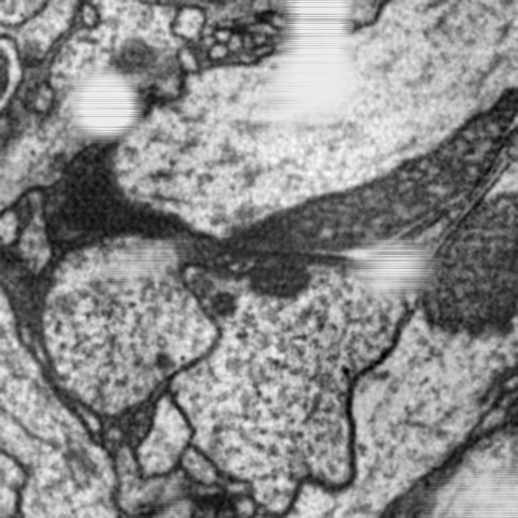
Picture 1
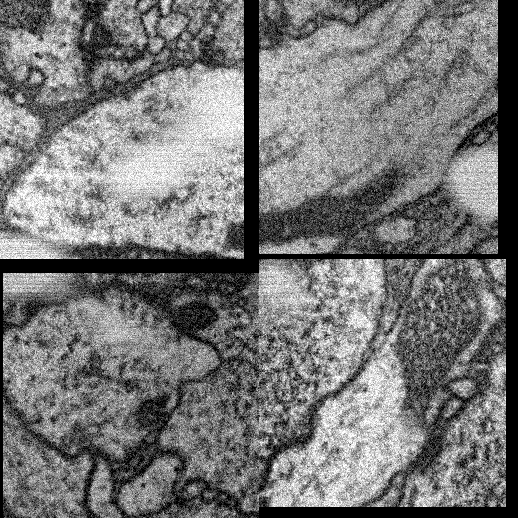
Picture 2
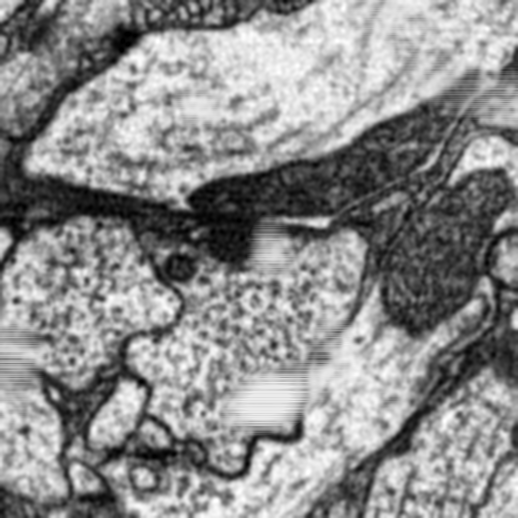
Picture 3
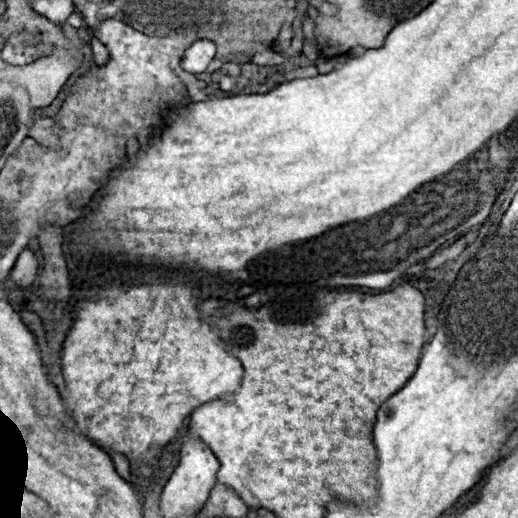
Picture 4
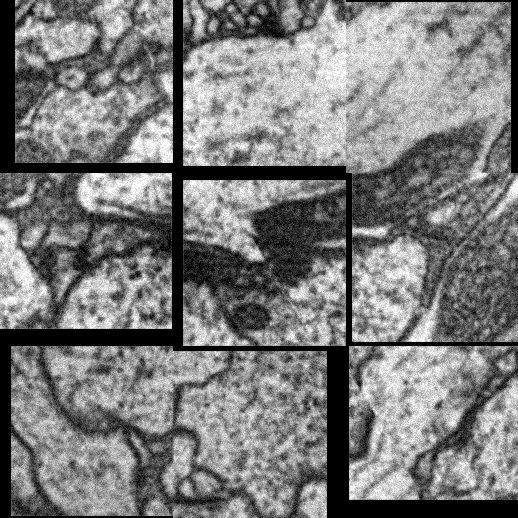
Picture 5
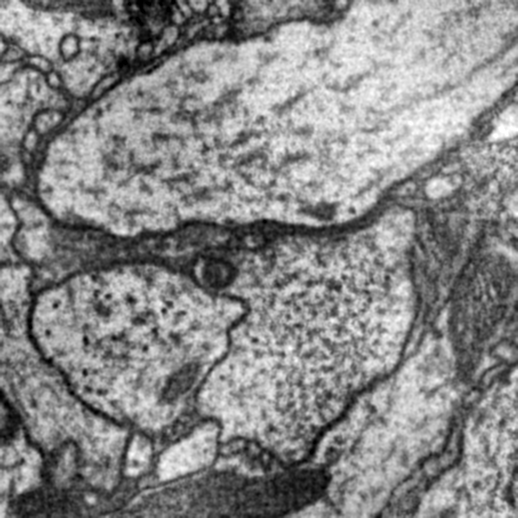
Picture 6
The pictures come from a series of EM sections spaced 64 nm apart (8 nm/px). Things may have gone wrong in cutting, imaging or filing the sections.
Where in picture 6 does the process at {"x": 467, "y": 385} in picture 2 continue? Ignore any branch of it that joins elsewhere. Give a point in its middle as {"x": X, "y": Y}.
{"x": 507, "y": 352}

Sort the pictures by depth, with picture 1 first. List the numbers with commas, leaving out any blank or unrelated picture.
1, 4, 3, 5, 2, 6

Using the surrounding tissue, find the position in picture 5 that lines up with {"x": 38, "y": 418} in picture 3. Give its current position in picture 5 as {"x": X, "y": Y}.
{"x": 118, "y": 460}

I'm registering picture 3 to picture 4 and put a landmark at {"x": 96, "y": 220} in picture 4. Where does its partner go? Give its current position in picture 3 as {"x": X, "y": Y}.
{"x": 46, "y": 141}

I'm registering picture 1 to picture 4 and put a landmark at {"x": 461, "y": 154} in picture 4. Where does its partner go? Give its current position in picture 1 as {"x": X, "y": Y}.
{"x": 447, "y": 132}

